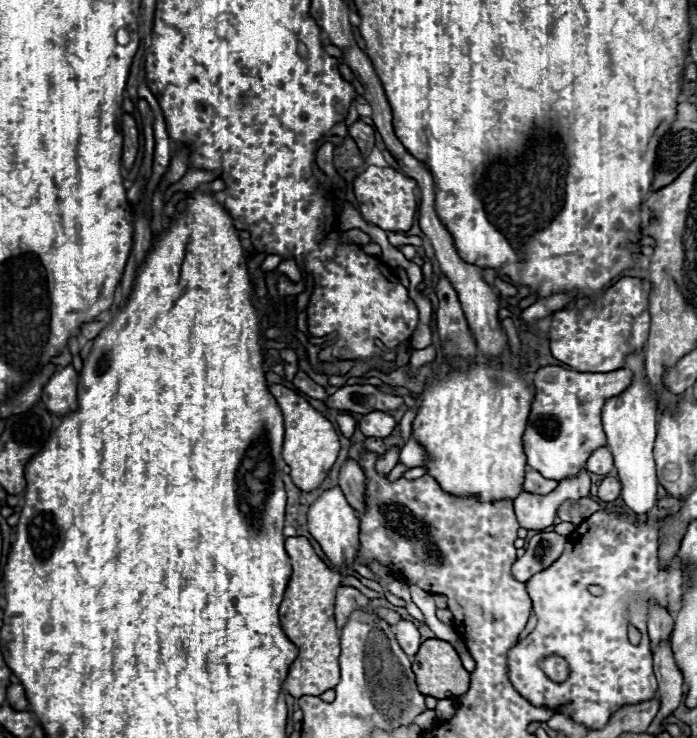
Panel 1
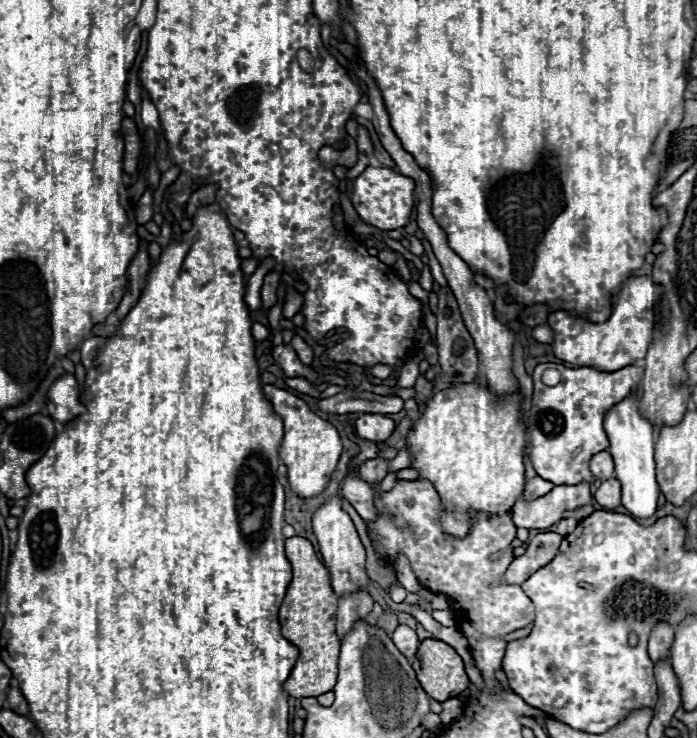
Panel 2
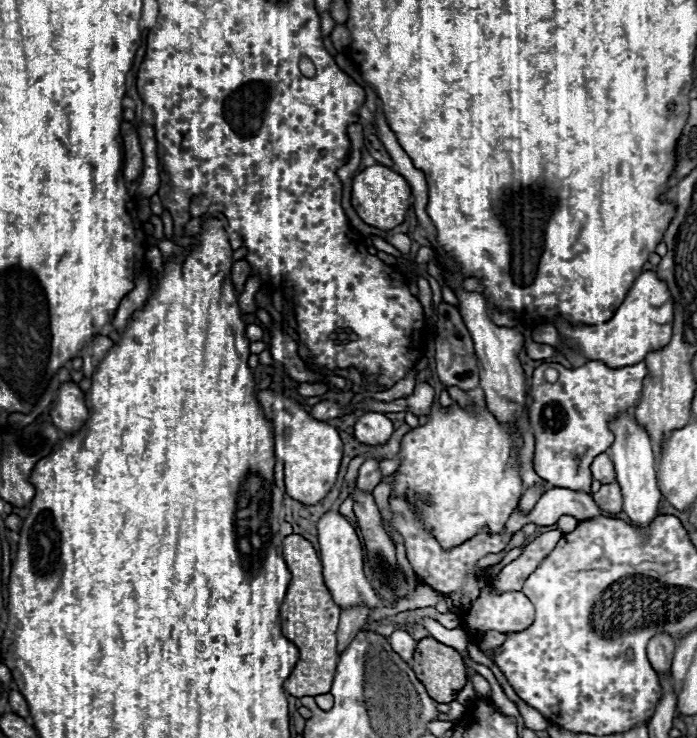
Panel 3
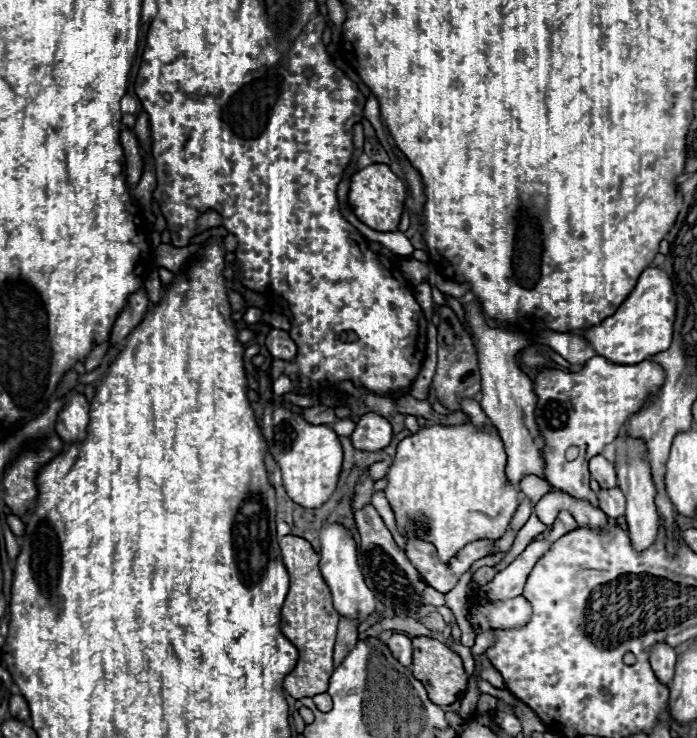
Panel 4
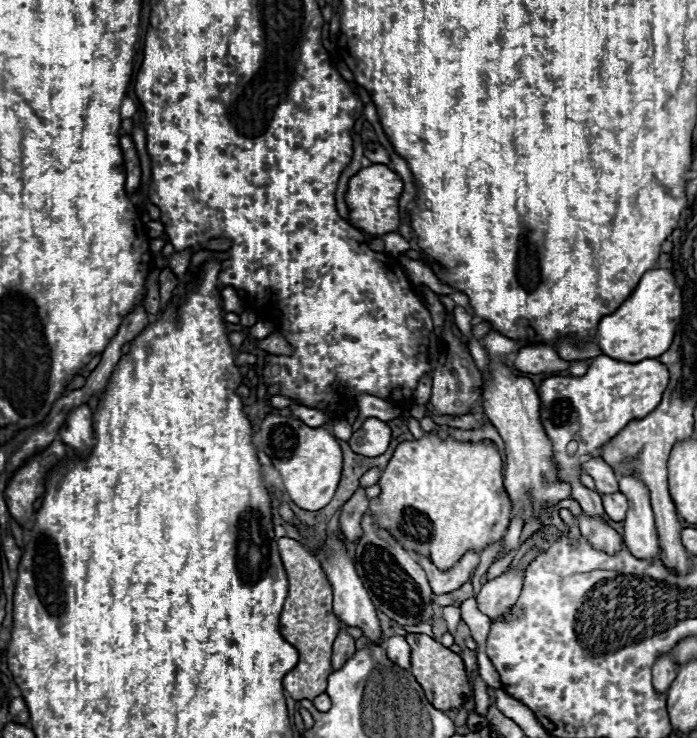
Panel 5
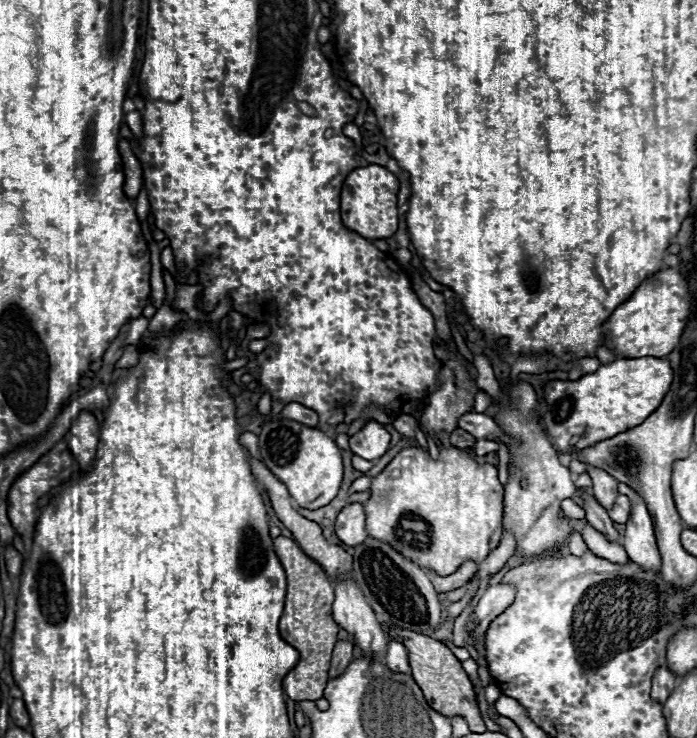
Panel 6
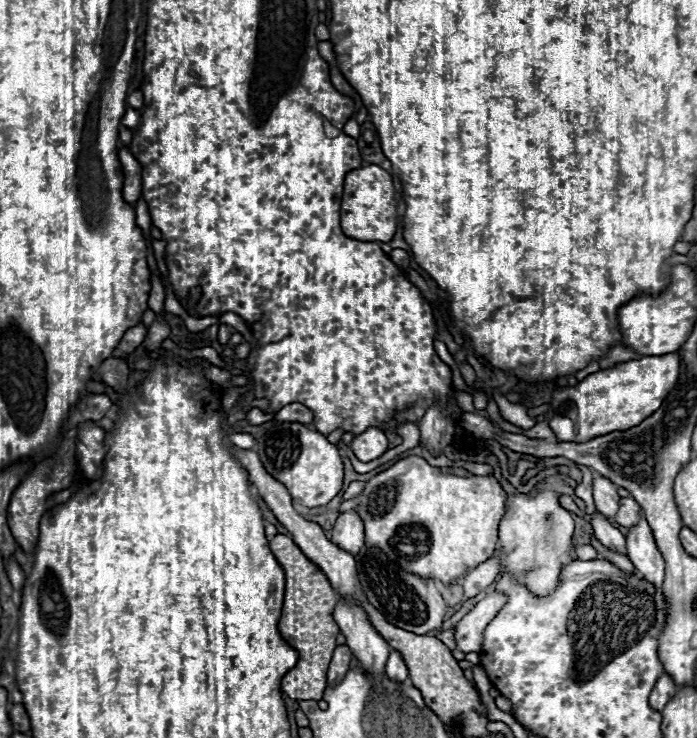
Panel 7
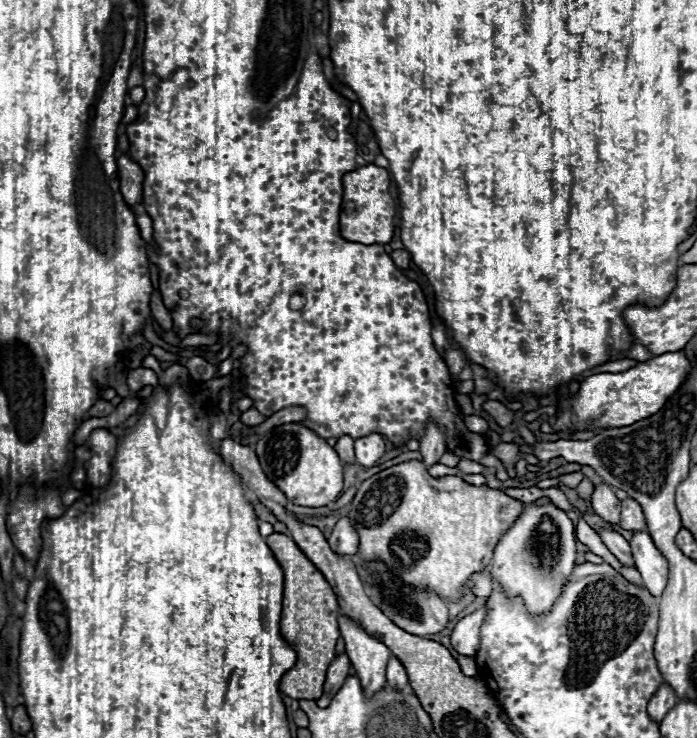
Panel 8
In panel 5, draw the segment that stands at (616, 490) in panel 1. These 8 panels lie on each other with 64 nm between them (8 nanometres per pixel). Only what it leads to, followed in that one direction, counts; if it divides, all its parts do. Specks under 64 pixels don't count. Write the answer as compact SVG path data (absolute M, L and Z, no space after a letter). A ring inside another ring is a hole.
M614 492L614 494L602 494L602 502L604 502L604 510L608 514L610 520L614 522L622 522L626 518L626 510L628 510L628 502L626 496L622 492Z

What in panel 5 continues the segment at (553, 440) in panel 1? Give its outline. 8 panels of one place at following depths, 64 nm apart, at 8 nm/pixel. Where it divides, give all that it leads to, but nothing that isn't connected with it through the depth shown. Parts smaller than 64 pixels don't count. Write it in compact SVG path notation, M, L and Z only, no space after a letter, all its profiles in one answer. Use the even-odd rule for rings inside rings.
M596 356L584 376L548 376L542 380L540 394L540 418L552 442L552 460L556 464L556 476L568 482L572 488L570 498L576 500L590 516L602 516L608 520L602 508L598 492L588 490L582 482L580 464L592 458L606 442L610 442L622 428L634 418L644 418L654 406L658 406L662 392L666 390L668 370L656 358L648 358L636 364L618 362L608 356ZM568 442L578 442L578 452L570 458L566 454Z

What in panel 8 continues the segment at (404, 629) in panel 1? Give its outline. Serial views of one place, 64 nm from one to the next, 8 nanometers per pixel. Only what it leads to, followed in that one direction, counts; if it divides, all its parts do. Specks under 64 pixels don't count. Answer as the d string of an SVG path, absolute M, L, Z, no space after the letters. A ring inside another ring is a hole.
M392 656L388 660L388 668L386 668L386 678L388 678L388 686L394 686L396 690L402 690L408 684L408 676L406 676L406 668L400 664L400 660L396 656Z

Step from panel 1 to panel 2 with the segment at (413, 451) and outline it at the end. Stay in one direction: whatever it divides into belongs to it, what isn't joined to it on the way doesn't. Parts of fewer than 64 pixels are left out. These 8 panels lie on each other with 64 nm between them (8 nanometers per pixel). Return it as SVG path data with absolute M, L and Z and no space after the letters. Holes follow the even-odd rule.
M402 448L402 450L398 452L398 456L392 458L392 462L390 462L390 472L398 472L398 470L402 470L402 468L410 468L412 462L414 462L414 458L412 458L410 448Z

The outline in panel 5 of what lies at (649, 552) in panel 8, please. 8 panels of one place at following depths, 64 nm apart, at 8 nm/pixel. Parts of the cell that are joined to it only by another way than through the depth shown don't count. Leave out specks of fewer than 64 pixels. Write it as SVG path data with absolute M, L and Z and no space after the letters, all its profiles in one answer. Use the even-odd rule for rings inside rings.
M624 474L618 485L619 491L628 498L624 542L636 558L652 558L658 554L658 534L650 506L650 490L636 474Z

